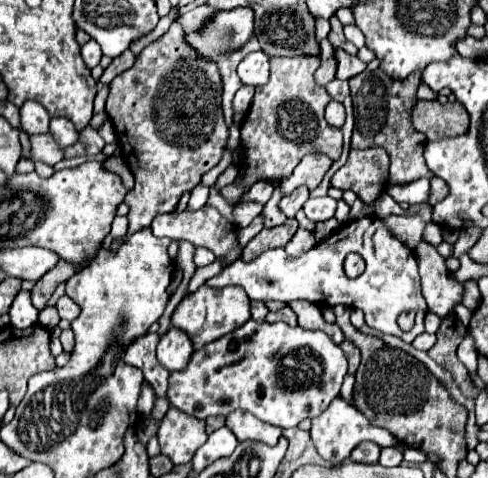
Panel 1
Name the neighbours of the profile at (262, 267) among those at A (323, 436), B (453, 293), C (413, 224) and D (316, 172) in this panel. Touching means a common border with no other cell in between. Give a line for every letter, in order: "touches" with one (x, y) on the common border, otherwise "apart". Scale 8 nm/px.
A: apart
B: touches (420, 279)
C: touches (395, 235)
D: apart

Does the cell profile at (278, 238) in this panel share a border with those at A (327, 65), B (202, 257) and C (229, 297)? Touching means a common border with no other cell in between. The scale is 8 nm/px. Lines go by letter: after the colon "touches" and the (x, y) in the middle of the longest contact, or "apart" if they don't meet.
A: apart
B: apart
C: apart

